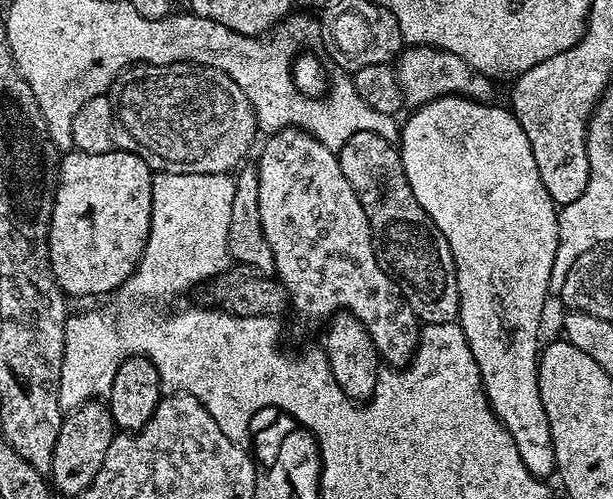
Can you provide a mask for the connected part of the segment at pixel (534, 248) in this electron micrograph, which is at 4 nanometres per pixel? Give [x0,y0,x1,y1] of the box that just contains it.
[400,96,558,478]

